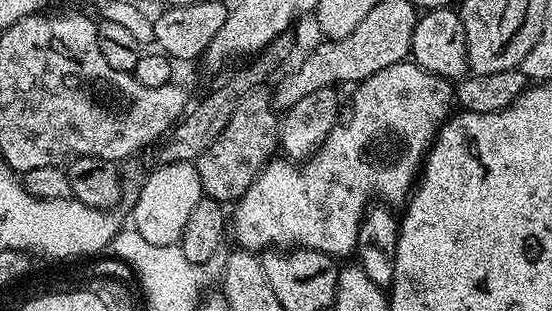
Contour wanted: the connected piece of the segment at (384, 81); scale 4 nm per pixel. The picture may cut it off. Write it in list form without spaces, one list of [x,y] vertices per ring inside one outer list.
[[[405,60],[398,64],[390,64],[390,68],[382,68],[382,72],[374,72],[365,82],[359,83],[352,94],[352,103],[347,103],[346,109],[339,115],[336,127],[329,132],[324,141],[324,145],[312,155],[311,158],[297,164],[283,156],[273,157],[272,161],[260,171],[260,175],[246,188],[246,192],[241,196],[240,201],[235,203],[233,212],[230,214],[230,234],[236,237],[235,245],[241,250],[253,252],[263,252],[269,248],[303,248],[305,250],[317,250],[323,254],[341,256],[340,254],[351,255],[356,249],[356,237],[358,228],[365,210],[368,209],[373,200],[379,200],[384,204],[403,203],[409,197],[414,183],[424,165],[424,160],[428,156],[428,151],[432,148],[432,143],[436,141],[436,132],[441,125],[448,121],[450,109],[448,110],[448,98],[450,102],[450,86],[445,79],[437,74],[426,72],[415,62]]]

